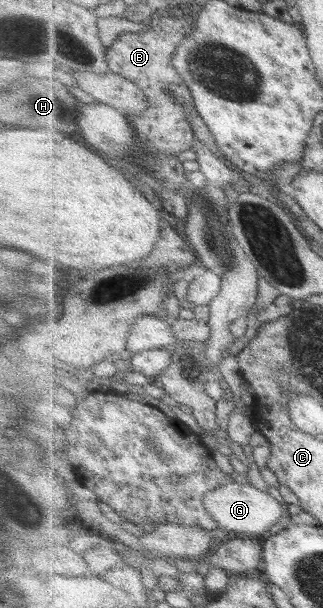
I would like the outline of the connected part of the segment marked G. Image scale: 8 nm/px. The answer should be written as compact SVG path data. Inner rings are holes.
M231 483L223 485L205 495L205 507L209 515L213 515L220 525L219 528L227 531L245 533L254 538L268 536L273 525L281 523L285 517L285 507L270 493L265 493L251 483Z

